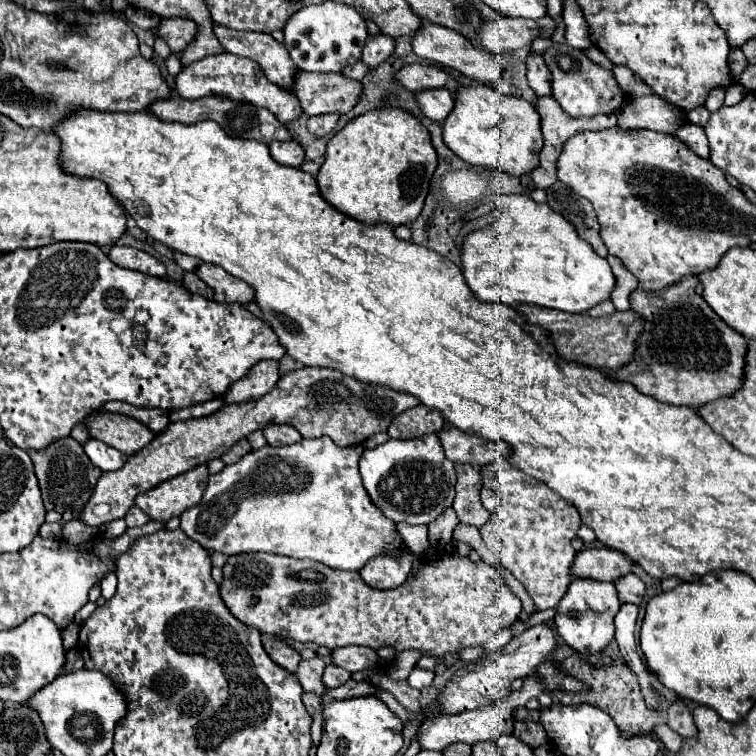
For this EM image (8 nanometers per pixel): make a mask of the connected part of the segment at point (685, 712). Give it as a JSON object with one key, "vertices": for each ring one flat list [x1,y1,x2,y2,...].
{"vertices":[[675,700,669,708,669,722,667,726,675,730,681,738,693,738,697,734,697,726,693,722,693,714,683,700]]}

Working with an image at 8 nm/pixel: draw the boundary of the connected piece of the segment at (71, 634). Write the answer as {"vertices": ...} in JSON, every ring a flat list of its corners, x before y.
{"vertices":[[72,622,65,630,62,631,62,640,66,652,77,645,79,631,80,624,76,622]]}

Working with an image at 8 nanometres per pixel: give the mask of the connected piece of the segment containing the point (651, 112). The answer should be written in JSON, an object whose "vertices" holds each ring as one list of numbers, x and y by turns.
{"vertices":[[657,94,645,98,633,98,617,110,617,126,625,130,647,128,663,134,675,134,681,126,685,126,687,114,669,102,663,102]]}

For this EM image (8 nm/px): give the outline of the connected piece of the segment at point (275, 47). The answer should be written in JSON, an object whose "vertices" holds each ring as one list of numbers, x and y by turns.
{"vertices":[[215,24,213,30,215,30,217,40,223,44,227,52,255,60,273,84,291,88,297,66,293,66,293,60,289,58,285,46,273,40,271,34,239,32,227,26,219,26,219,24]]}

